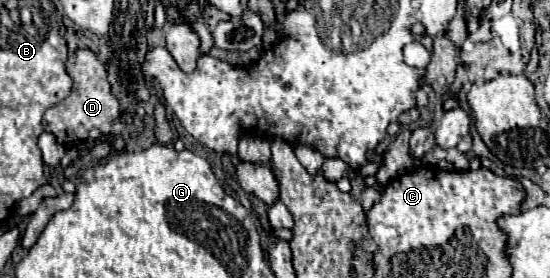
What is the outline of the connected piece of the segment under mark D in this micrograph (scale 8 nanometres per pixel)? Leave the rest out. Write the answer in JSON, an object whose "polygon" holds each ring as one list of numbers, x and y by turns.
{"polygon":[[89,49,75,51,67,61,67,71,73,79,71,93,57,105,49,107,43,115,43,129,53,133,61,145,71,145,75,141,85,141,89,137,91,129,101,129,103,133,125,133,129,137,137,137,145,123,139,113,133,113,133,121,127,123,121,119,121,103,111,93,109,81,107,81,107,69,105,65,95,57]]}

